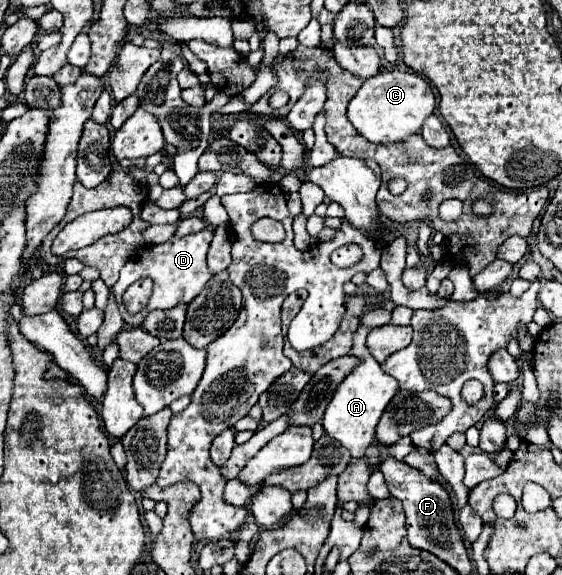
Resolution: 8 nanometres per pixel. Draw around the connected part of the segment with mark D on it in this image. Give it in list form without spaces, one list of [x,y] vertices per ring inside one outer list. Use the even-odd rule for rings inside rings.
[[[207,227],[199,233],[193,233],[189,237],[171,237],[169,241],[161,243],[161,245],[149,245],[149,247],[143,247],[139,249],[139,253],[135,253],[127,263],[125,267],[121,269],[121,277],[119,281],[111,287],[115,299],[121,299],[121,287],[129,287],[131,281],[139,279],[139,277],[151,277],[153,279],[153,295],[151,295],[151,301],[149,305],[137,313],[137,315],[129,315],[125,311],[125,307],[121,307],[119,303],[119,311],[121,311],[121,317],[123,321],[129,325],[129,327],[141,327],[143,319],[147,317],[149,311],[153,309],[173,309],[175,305],[179,303],[191,303],[205,287],[205,283],[211,279],[211,273],[207,271],[207,263],[205,263],[205,255],[207,255],[207,249],[209,249],[209,243],[211,243],[211,237],[213,237],[213,231]]]

